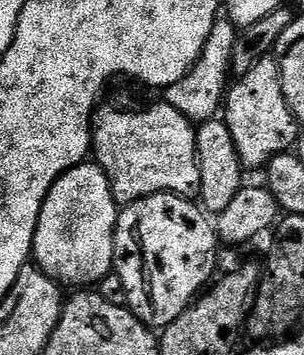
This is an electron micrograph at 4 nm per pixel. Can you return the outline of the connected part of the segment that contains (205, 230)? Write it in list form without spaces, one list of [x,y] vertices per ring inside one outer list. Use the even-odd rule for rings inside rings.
[[[153,194],[125,203],[118,215],[114,270],[122,278],[126,306],[148,327],[171,326],[215,277],[220,239],[207,211],[194,204],[180,194]]]

